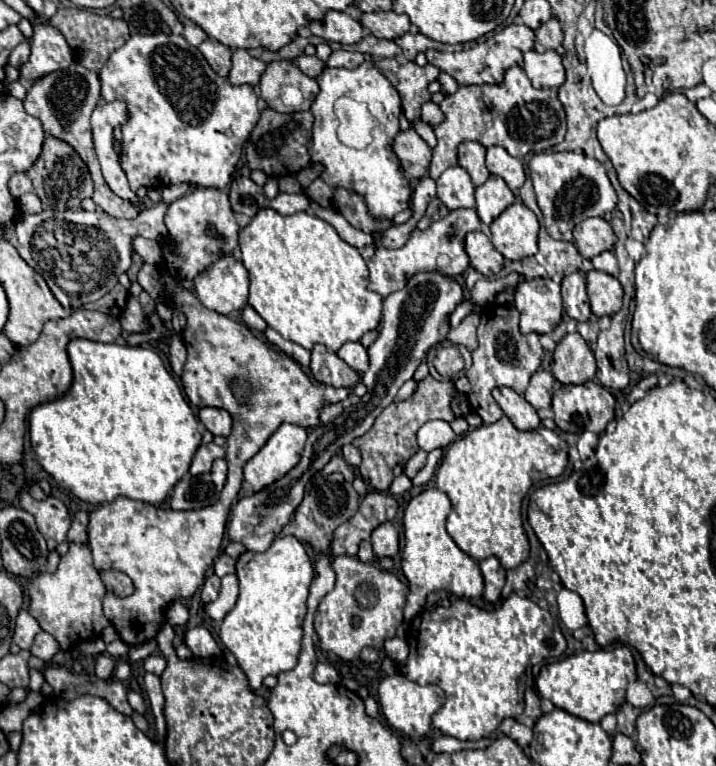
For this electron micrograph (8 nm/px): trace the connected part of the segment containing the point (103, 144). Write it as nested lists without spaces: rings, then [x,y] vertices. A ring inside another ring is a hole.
[[[100,102],[92,112],[92,134],[106,184],[114,194],[138,206],[138,198],[136,194],[132,194],[126,174],[120,166],[120,158],[114,150],[114,128],[122,126],[126,120],[128,110],[124,102]]]

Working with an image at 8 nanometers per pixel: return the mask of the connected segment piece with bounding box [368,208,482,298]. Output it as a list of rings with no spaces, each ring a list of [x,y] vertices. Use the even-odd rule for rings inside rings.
[[[460,208],[460,210],[452,210],[448,216],[444,216],[442,220],[434,222],[428,230],[412,230],[410,238],[406,240],[406,244],[402,248],[384,248],[384,246],[378,246],[376,248],[376,254],[368,260],[368,268],[370,268],[370,284],[368,288],[378,292],[382,298],[386,298],[390,292],[394,290],[400,290],[406,280],[416,274],[416,272],[422,272],[422,270],[436,270],[440,274],[446,274],[446,276],[460,276],[468,266],[468,254],[464,250],[464,236],[468,232],[474,232],[474,230],[480,230],[482,222],[476,214],[474,208]],[[446,254],[450,258],[450,264],[448,266],[438,266],[438,256]]]

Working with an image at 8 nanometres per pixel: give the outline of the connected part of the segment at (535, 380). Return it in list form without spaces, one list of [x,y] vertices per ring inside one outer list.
[[[538,370],[532,378],[530,378],[530,386],[526,388],[524,398],[536,408],[550,408],[552,402],[552,394],[554,394],[554,376],[546,370]]]

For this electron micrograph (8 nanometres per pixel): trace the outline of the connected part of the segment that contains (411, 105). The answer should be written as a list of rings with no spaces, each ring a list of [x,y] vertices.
[[[382,58],[378,62],[382,74],[394,84],[402,98],[402,110],[406,118],[412,122],[420,116],[420,106],[430,100],[428,84],[438,78],[440,70],[432,64],[418,66],[416,62],[408,60],[402,62],[398,58]]]

